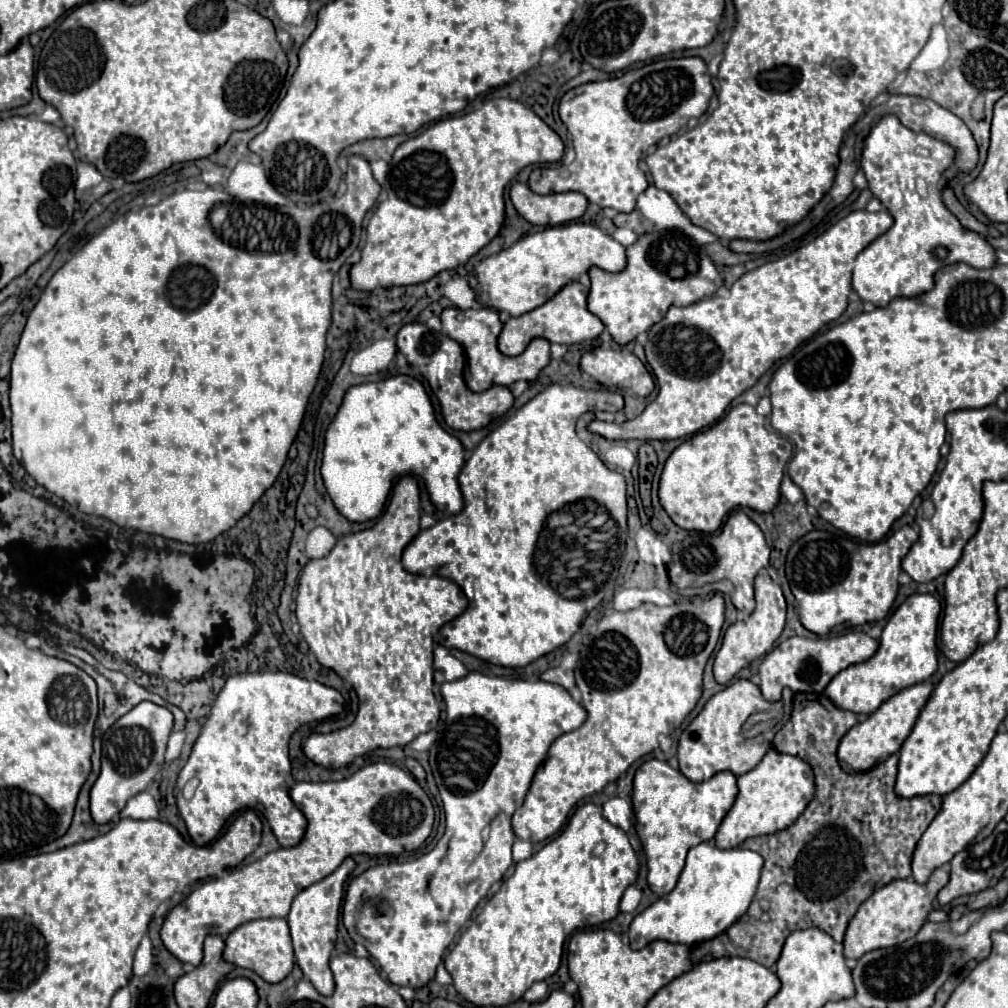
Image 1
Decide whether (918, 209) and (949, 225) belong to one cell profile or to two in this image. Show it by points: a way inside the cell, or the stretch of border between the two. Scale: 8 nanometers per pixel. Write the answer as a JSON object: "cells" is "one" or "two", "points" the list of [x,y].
{"cells":"one","points":[[925,205],[935,225]]}

